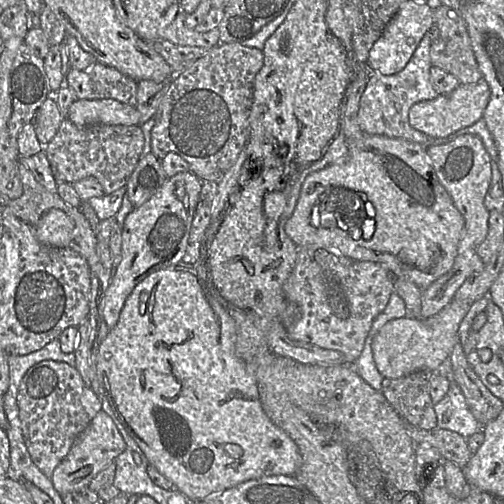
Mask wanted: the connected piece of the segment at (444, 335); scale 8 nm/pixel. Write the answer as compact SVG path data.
M451 301L433 317L404 317L386 323L372 343L373 358L379 373L389 379L402 378L417 371L430 371L451 377L448 359L458 340L459 325L472 304L467 301Z

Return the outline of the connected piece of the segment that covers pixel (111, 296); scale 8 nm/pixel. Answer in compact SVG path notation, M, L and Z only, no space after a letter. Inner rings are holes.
M191 172L169 177L149 200L125 217L122 224L121 259L115 266L102 299L102 315L112 329L134 287L151 273L177 263L185 253L203 181Z

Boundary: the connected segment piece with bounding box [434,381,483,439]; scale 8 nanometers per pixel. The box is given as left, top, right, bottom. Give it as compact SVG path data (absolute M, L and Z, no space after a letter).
M453 381L446 396L438 404L435 404L434 410L438 429L455 432L466 439L482 429L483 425L474 417L460 387Z

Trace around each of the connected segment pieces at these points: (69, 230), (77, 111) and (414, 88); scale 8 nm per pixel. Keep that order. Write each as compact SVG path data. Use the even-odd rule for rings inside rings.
M48 210L34 226L37 240L45 245L68 248L74 234L74 221L62 210Z
M77 99L70 105L65 118L76 126L140 125L137 109L114 99Z
M428 32L404 69L395 74L371 74L361 95L357 114L358 123L363 134L401 138L419 143L425 147L443 144L452 139L452 137L441 139L427 136L415 130L409 124L409 110L414 104L438 96L429 79L430 69L433 67L430 58L431 44L432 38Z

